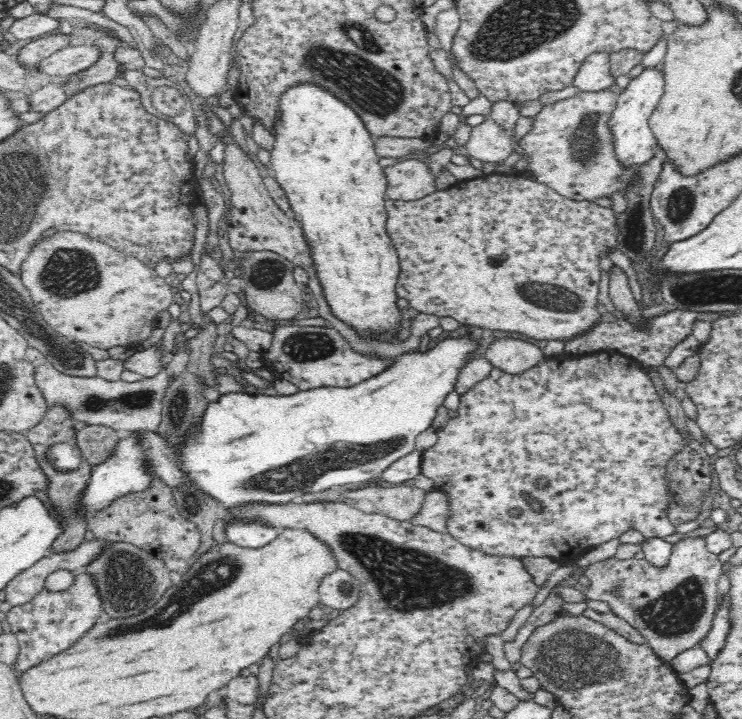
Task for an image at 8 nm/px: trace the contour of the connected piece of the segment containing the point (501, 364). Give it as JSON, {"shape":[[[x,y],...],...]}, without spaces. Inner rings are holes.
{"shape":[[[494,338],[484,350],[492,366],[500,368],[509,374],[520,374],[532,368],[538,360],[545,357],[544,349],[529,341],[513,338]]]}

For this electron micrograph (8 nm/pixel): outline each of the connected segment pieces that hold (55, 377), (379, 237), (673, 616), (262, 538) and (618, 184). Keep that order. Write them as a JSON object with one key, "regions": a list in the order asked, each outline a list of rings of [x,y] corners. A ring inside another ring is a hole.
{"regions":[[[[28,345],[26,351],[26,357],[29,362],[35,367],[35,380],[41,389],[41,393],[47,400],[49,406],[54,404],[62,404],[68,407],[71,416],[75,421],[83,421],[88,426],[108,426],[113,430],[126,430],[132,432],[147,431],[150,433],[156,433],[162,419],[163,398],[168,388],[168,378],[171,375],[180,375],[190,364],[190,356],[185,351],[178,351],[172,356],[172,361],[167,364],[166,370],[162,370],[154,378],[143,378],[138,382],[124,382],[124,380],[118,380],[116,382],[110,382],[100,376],[94,377],[78,377],[68,376],[60,373],[56,368],[46,359],[37,348]]],[[[298,81],[297,83],[287,86],[287,89],[280,95],[279,109],[275,114],[275,123],[273,126],[274,143],[270,150],[270,171],[273,177],[278,181],[278,184],[284,189],[290,206],[295,214],[296,220],[302,225],[304,236],[310,241],[310,249],[312,249],[312,258],[314,267],[318,274],[318,278],[323,285],[324,294],[329,305],[335,315],[340,320],[346,322],[350,327],[354,326],[360,335],[369,335],[367,330],[382,330],[391,333],[400,320],[399,310],[396,309],[395,284],[397,281],[400,267],[396,249],[389,240],[385,231],[385,220],[387,212],[385,209],[385,190],[387,187],[387,178],[385,177],[383,167],[379,164],[379,155],[375,151],[373,136],[366,128],[362,117],[356,113],[354,109],[344,100],[336,98],[334,92],[330,92],[328,88],[320,88],[314,82]]],[[[706,535],[688,536],[671,544],[668,566],[656,568],[645,558],[604,559],[589,564],[583,574],[590,580],[585,600],[564,603],[564,613],[579,615],[590,600],[608,602],[614,614],[629,622],[647,640],[648,646],[664,661],[683,650],[698,646],[712,628],[718,603],[718,578],[722,562],[706,546]]],[[[234,522],[225,526],[227,538],[236,546],[258,549],[270,544],[280,533],[273,526],[264,526],[255,522]]],[[[610,89],[600,92],[576,93],[568,98],[562,98],[554,103],[544,105],[532,117],[530,130],[517,140],[520,146],[520,158],[526,160],[526,174],[529,179],[554,189],[564,198],[574,201],[600,200],[612,198],[614,194],[624,194],[632,182],[638,178],[638,169],[634,165],[624,165],[617,158],[614,149],[614,136],[609,120],[617,103],[617,94]]]]}

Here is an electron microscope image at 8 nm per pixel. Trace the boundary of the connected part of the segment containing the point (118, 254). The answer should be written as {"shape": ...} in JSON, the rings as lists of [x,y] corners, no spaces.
{"shape":[[[57,231],[54,234],[50,234],[50,236],[42,236],[37,241],[36,246],[33,246],[32,250],[28,253],[28,258],[22,261],[20,277],[24,286],[29,290],[34,304],[36,304],[36,308],[54,330],[60,331],[60,334],[74,342],[82,342],[82,344],[96,346],[96,348],[103,348],[104,350],[112,348],[112,346],[118,346],[119,344],[127,347],[141,344],[162,321],[168,306],[174,303],[172,294],[175,290],[164,281],[163,276],[159,276],[154,271],[154,268],[144,264],[136,257],[124,254],[124,251],[116,250],[112,246],[81,232]]]}

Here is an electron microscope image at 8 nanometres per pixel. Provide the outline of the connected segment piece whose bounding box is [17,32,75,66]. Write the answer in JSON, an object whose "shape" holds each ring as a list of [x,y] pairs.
{"shape":[[[58,32],[56,34],[47,34],[28,43],[18,52],[17,61],[19,63],[37,66],[44,58],[52,56],[54,52],[58,52],[58,50],[62,50],[74,42],[75,39],[72,33],[65,34]]]}

